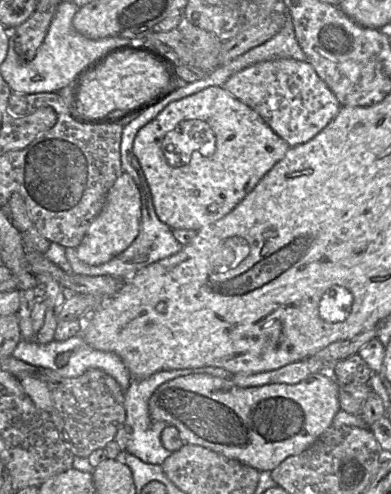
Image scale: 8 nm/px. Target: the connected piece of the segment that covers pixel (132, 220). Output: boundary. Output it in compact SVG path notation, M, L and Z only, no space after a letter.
M126 172L117 177L105 204L75 248L78 259L89 265L101 265L125 251L136 239L141 223L141 196L134 179Z

